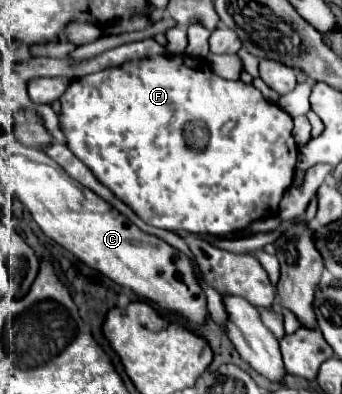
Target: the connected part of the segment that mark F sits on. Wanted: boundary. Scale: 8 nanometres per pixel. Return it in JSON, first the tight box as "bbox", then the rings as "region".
{"bbox":[60,55,298,235],"region":[[[152,55],[146,59],[138,59],[138,61],[126,61],[118,67],[108,67],[102,69],[98,73],[86,75],[82,79],[74,79],[68,89],[64,91],[64,95],[60,97],[62,103],[62,113],[60,113],[60,125],[66,133],[68,139],[68,147],[70,151],[82,161],[86,163],[92,173],[118,197],[122,199],[126,205],[130,205],[134,209],[134,213],[146,221],[148,225],[160,227],[160,229],[168,229],[168,231],[188,231],[194,235],[226,235],[226,233],[234,233],[240,229],[246,229],[250,223],[268,217],[268,215],[276,215],[278,211],[278,203],[284,195],[284,191],[292,185],[294,179],[294,167],[296,167],[296,159],[298,159],[298,145],[292,137],[292,117],[282,111],[278,105],[268,103],[262,93],[254,87],[254,85],[246,85],[242,81],[226,81],[222,77],[218,77],[206,59],[202,57],[190,57],[190,55]]]}

